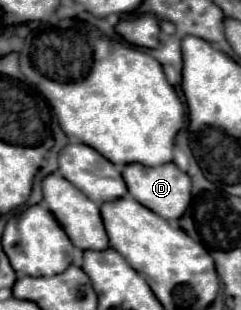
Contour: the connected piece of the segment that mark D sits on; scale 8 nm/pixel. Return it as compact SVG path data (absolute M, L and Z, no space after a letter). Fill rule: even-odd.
M132 163L122 171L122 175L128 185L128 193L138 203L142 203L150 211L154 211L158 217L162 217L166 221L178 221L186 213L186 207L190 205L192 183L190 183L190 177L184 171L180 171L174 163L166 163L160 167L144 167L144 165Z

